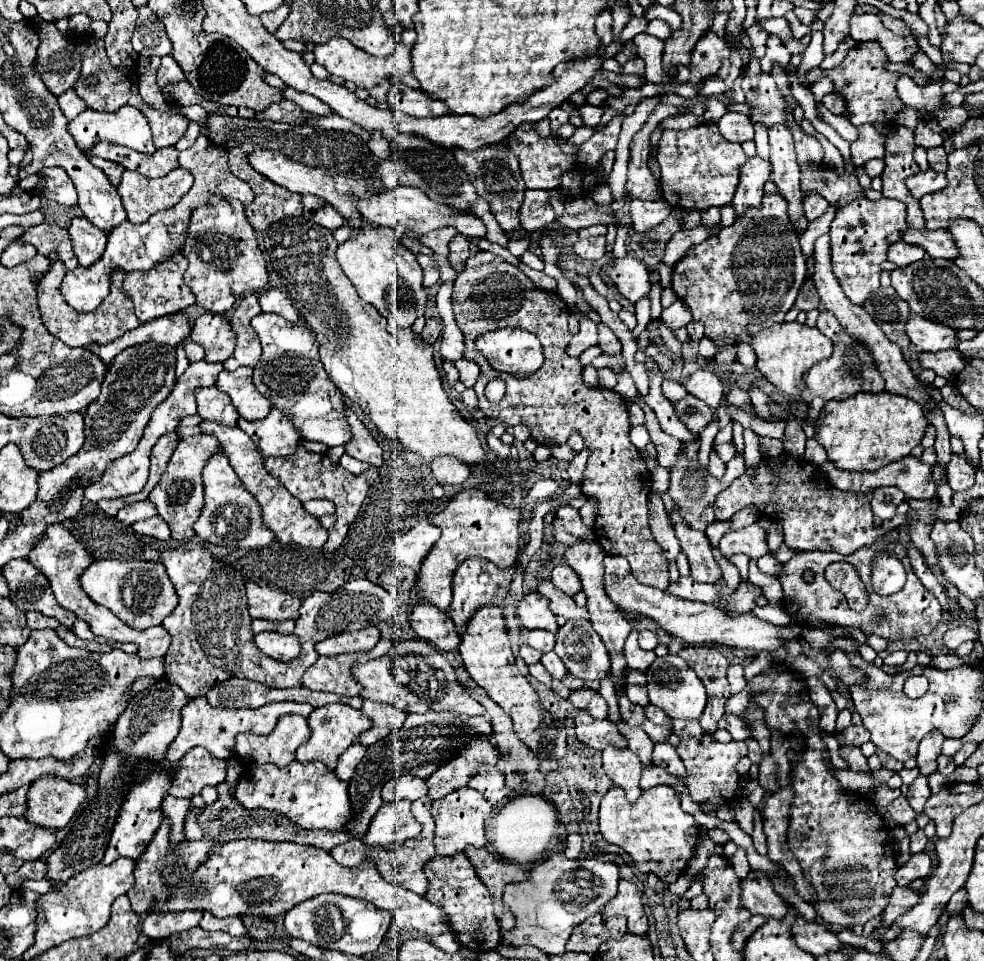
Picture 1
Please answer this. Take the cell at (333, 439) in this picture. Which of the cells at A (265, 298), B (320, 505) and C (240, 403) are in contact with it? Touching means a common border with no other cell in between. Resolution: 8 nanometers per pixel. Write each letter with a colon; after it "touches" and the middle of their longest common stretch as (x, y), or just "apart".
A: touches (281, 317)
B: apart
C: touches (259, 390)

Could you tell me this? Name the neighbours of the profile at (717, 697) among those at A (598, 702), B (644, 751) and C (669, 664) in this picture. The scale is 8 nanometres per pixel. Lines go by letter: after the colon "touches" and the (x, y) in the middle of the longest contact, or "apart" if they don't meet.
A: apart
B: apart
C: touches (698, 678)

